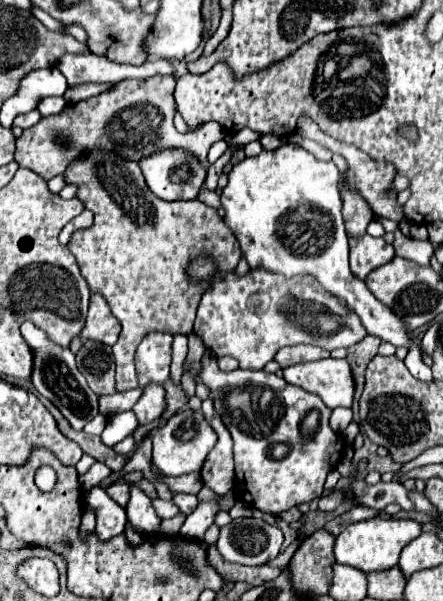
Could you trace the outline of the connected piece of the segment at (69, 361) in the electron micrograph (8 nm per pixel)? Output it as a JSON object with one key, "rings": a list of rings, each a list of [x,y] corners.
{"rings":[[[32,321],[22,323],[20,331],[22,331],[22,337],[28,343],[28,347],[32,347],[32,351],[36,351],[36,355],[32,353],[32,357],[34,357],[32,385],[36,387],[36,391],[40,395],[44,395],[48,401],[52,401],[60,409],[60,413],[68,419],[68,423],[72,425],[74,431],[82,431],[82,427],[98,415],[98,395],[88,387],[84,375],[78,371],[74,353],[68,347],[50,343],[48,335],[44,335],[44,331],[40,331]]]}

